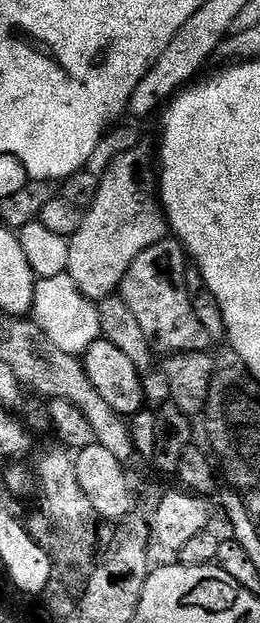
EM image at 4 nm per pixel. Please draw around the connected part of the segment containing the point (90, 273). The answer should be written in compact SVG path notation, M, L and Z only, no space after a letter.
M132 146L124 150L105 170L102 170L98 196L94 196L94 204L84 210L82 228L68 239L70 244L69 276L78 284L78 288L94 303L104 298L111 298L117 293L126 276L130 272L130 264L146 252L146 248L154 248L154 244L163 242L169 237L168 217L164 215L164 207L160 204L158 193L158 162L154 150L148 146Z

